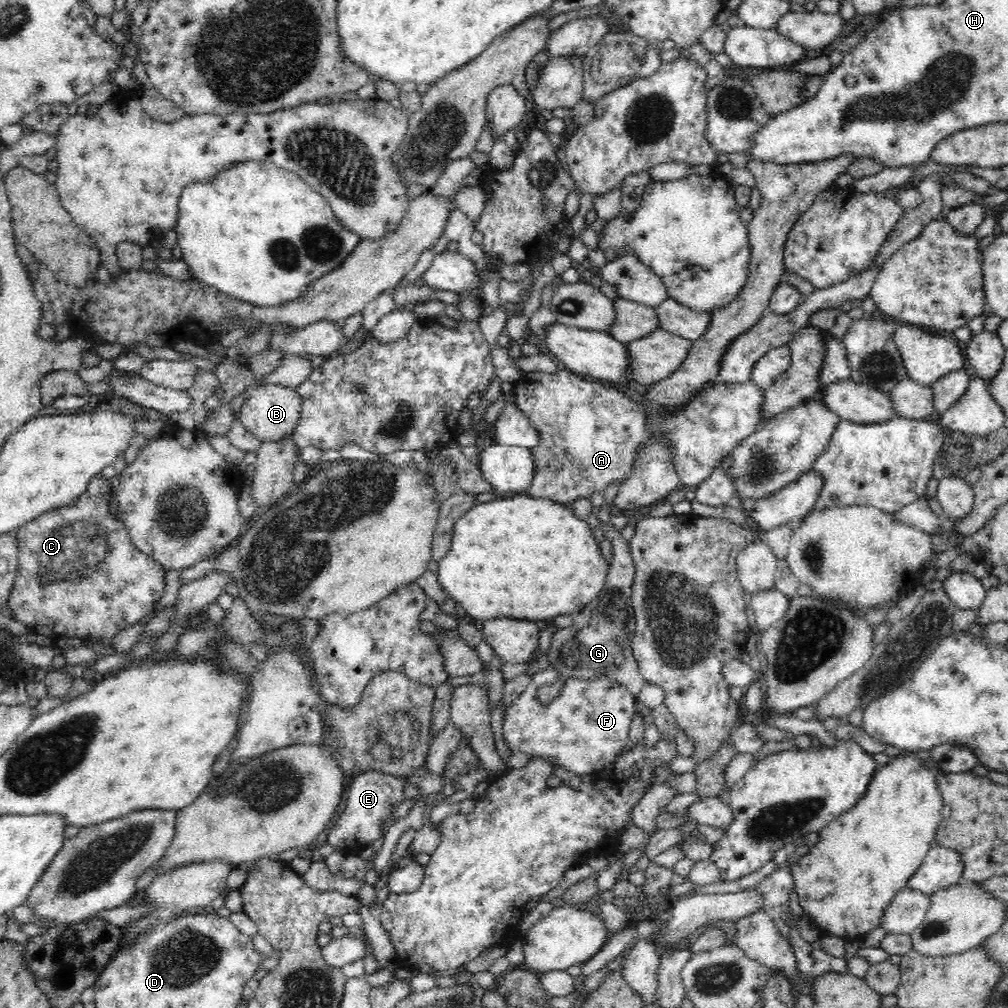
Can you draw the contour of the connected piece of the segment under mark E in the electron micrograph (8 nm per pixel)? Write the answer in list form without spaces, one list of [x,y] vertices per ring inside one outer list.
[[[366,771],[350,779],[348,799],[341,809],[342,813],[333,821],[326,831],[326,842],[343,854],[357,854],[359,848],[372,844],[380,836],[381,820],[390,817],[392,803],[400,802],[405,798],[403,777],[393,774],[384,774],[378,771]]]

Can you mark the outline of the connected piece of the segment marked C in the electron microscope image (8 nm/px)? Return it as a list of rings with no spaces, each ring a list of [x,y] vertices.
[[[98,474],[90,481],[89,487],[86,492],[70,506],[44,511],[38,515],[34,520],[19,526],[16,529],[16,538],[18,539],[18,574],[14,582],[14,588],[10,593],[10,600],[8,600],[7,608],[11,609],[14,613],[14,621],[21,622],[27,625],[30,631],[34,631],[40,635],[46,635],[53,640],[59,640],[61,637],[94,637],[104,645],[104,647],[111,645],[112,638],[116,636],[124,628],[139,624],[146,615],[153,610],[154,604],[158,602],[165,592],[164,575],[166,571],[164,567],[156,562],[152,557],[146,556],[143,552],[138,550],[138,547],[133,543],[128,529],[120,519],[115,519],[110,515],[110,502],[111,489],[109,482]]]

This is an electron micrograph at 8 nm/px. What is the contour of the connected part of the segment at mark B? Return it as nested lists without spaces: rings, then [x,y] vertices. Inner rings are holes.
[[[279,384],[262,385],[253,389],[250,397],[244,401],[238,418],[261,441],[277,441],[292,435],[301,415],[302,397],[295,388]]]

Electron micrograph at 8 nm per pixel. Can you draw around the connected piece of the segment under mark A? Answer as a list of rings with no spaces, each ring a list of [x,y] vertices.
[[[561,368],[554,374],[546,372],[524,373],[515,385],[509,386],[515,405],[530,419],[540,435],[539,443],[531,448],[535,458],[535,473],[524,494],[532,498],[544,498],[569,504],[578,498],[590,498],[596,492],[603,493],[611,482],[619,484],[626,479],[638,448],[648,438],[663,438],[671,444],[673,463],[683,488],[696,487],[713,471],[713,468],[728,454],[758,431],[761,418],[761,404],[764,402],[763,389],[751,380],[745,383],[724,384],[710,381],[705,384],[685,405],[668,411],[658,407],[653,413],[646,411],[644,402],[638,403],[616,386],[608,386],[600,380],[576,376],[570,370]]]

